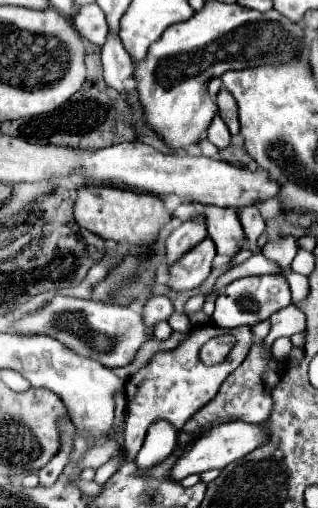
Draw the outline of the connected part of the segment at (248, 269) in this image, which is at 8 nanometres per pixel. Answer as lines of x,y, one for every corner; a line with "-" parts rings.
254,253
250,259
246,259
244,263
232,267
228,273
224,273
216,285
214,291
222,291
224,285
240,279
240,277
250,277
250,275
284,275
284,271
280,269
278,263
272,263
264,253

